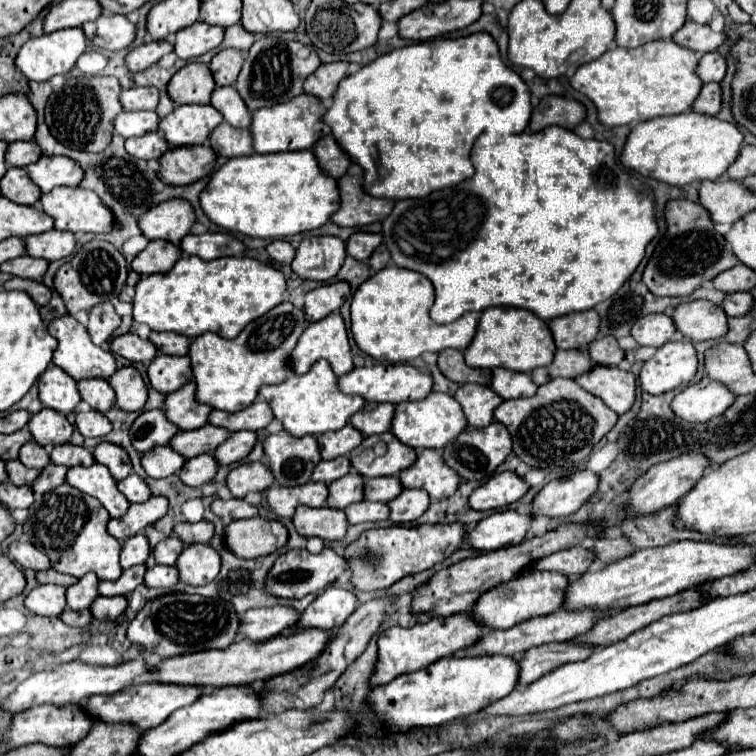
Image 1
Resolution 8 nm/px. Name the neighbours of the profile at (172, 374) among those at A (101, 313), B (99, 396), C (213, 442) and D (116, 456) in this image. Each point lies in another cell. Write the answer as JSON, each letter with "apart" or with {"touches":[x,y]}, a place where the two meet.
{"A":"apart","B":"apart","C":"apart","D":"apart"}

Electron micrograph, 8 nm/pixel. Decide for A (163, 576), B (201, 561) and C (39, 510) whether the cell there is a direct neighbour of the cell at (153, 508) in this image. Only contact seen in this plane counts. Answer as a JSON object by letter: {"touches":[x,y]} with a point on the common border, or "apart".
{"A":"apart","B":"apart","C":{"touches":[111,535]}}

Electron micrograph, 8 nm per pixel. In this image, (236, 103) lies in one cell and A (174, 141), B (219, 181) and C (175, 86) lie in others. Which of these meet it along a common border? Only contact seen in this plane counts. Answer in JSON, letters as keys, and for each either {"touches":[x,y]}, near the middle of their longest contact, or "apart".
{"A":{"touches":[217,111]},"B":"apart","C":{"touches":[211,94]}}

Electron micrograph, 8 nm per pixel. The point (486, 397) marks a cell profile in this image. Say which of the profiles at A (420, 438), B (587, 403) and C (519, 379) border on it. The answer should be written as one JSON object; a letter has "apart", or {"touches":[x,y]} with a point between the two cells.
{"A":{"touches":[461,409]},"B":{"touches":[495,409]},"C":{"touches":[495,392]}}

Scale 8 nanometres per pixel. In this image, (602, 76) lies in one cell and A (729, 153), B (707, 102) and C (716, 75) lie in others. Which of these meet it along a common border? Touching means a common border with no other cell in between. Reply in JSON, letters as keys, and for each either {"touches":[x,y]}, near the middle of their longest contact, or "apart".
{"A":{"touches":[661,115]},"B":{"touches":[697,96]},"C":{"touches":[695,70]}}

